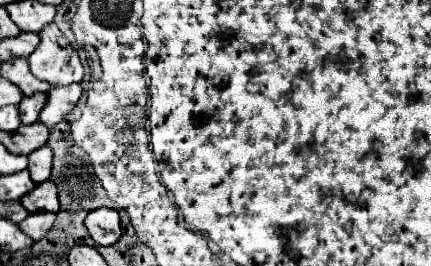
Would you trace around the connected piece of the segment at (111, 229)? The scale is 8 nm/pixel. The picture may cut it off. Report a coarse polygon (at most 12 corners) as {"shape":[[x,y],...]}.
{"shape":[[96,208],[84,220],[92,240],[112,246],[120,218],[112,208]]}

